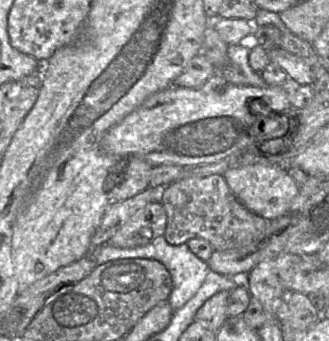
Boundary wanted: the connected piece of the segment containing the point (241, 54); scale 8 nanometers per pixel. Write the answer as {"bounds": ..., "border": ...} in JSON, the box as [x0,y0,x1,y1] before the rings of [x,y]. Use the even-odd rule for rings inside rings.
{"bounds":[220,45,269,87],"border":[[[229,45],[228,63],[220,70],[220,73],[228,82],[235,85],[250,85],[257,87],[269,86],[258,72],[249,65],[249,48],[241,45]]]}

